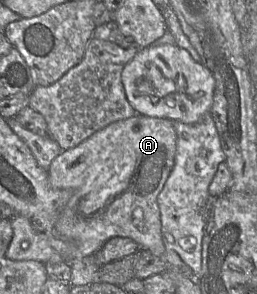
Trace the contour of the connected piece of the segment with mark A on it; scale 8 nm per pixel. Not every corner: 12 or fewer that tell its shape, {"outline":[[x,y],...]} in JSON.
{"outline":[[136,114],[63,150],[55,223],[80,257],[113,237],[163,258],[172,121]]}

